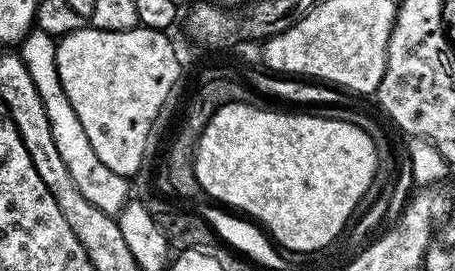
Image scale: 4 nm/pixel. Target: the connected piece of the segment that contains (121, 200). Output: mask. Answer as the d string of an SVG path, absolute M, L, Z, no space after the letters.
M35 27L27 33L23 41L19 42L18 54L24 59L28 75L31 76L32 83L35 84L40 99L43 100L48 123L51 124L52 139L55 140L56 149L72 174L75 187L93 206L99 207L110 216L117 216L129 200L129 182L127 178L116 175L114 171L105 167L104 163L97 158L96 151L92 149L92 143L84 132L83 124L77 118L76 111L64 94L63 84L60 83L59 69L56 67L56 49L57 40L50 33Z

